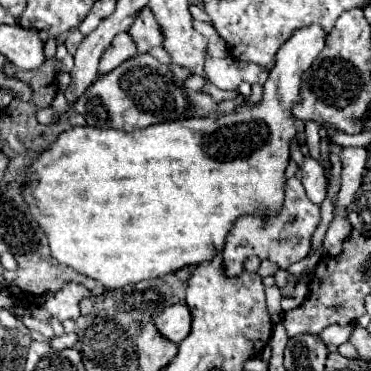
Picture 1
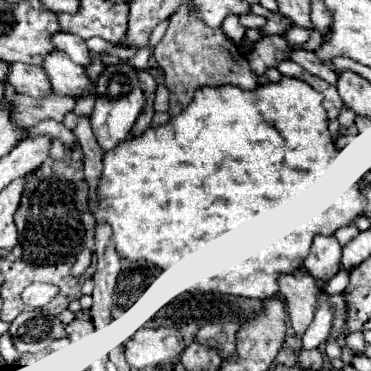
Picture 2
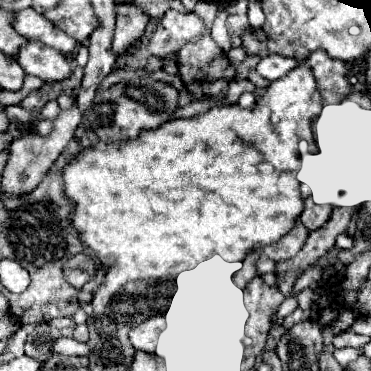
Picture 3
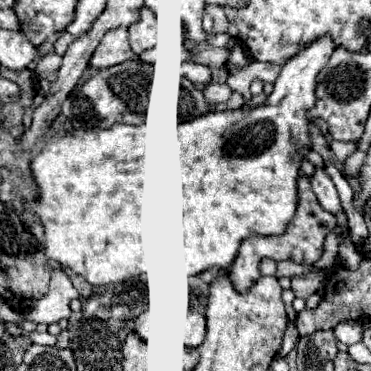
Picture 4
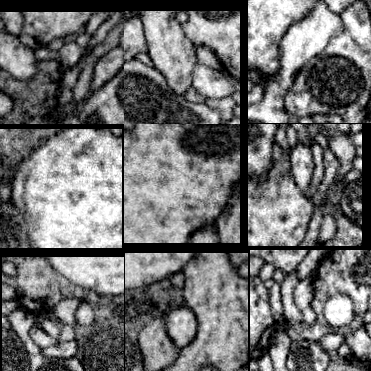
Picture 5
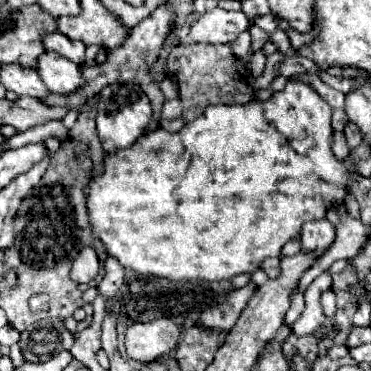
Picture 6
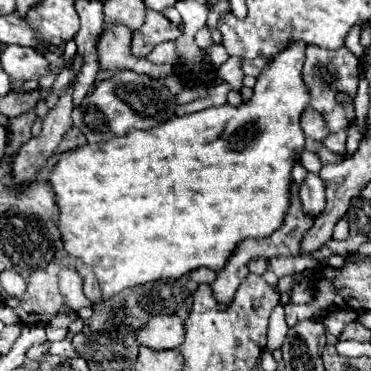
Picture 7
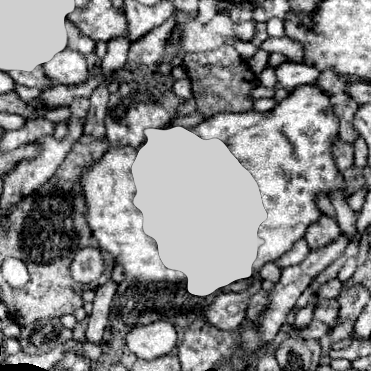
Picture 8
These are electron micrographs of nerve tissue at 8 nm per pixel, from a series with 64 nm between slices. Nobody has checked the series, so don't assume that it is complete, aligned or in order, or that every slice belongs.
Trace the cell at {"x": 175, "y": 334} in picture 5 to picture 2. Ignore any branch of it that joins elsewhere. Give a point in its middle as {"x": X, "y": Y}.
{"x": 148, "y": 347}

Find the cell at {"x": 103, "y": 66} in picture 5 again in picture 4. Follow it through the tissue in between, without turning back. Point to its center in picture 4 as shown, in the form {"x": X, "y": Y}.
{"x": 115, "y": 50}

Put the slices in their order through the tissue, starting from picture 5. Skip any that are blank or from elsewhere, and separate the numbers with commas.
5, 1, 4, 7, 3, 8, 6, 2

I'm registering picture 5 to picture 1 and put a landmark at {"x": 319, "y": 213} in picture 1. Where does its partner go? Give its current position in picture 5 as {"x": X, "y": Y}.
{"x": 310, "y": 211}

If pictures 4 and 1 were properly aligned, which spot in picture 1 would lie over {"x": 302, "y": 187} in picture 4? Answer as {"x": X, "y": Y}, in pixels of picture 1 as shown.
{"x": 294, "y": 186}

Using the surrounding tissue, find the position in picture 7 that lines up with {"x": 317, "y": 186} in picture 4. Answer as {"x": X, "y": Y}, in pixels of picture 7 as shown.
{"x": 303, "y": 181}

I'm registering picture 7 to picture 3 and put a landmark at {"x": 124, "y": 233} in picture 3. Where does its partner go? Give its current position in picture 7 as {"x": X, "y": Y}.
{"x": 121, "y": 237}

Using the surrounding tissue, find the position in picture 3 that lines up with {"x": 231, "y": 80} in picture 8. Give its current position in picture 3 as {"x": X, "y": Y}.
{"x": 218, "y": 75}

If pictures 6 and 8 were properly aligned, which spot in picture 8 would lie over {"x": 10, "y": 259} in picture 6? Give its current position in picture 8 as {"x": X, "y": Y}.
{"x": 14, "y": 254}

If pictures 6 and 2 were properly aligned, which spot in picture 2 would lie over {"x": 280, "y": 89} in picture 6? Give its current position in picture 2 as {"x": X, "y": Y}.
{"x": 270, "y": 76}

